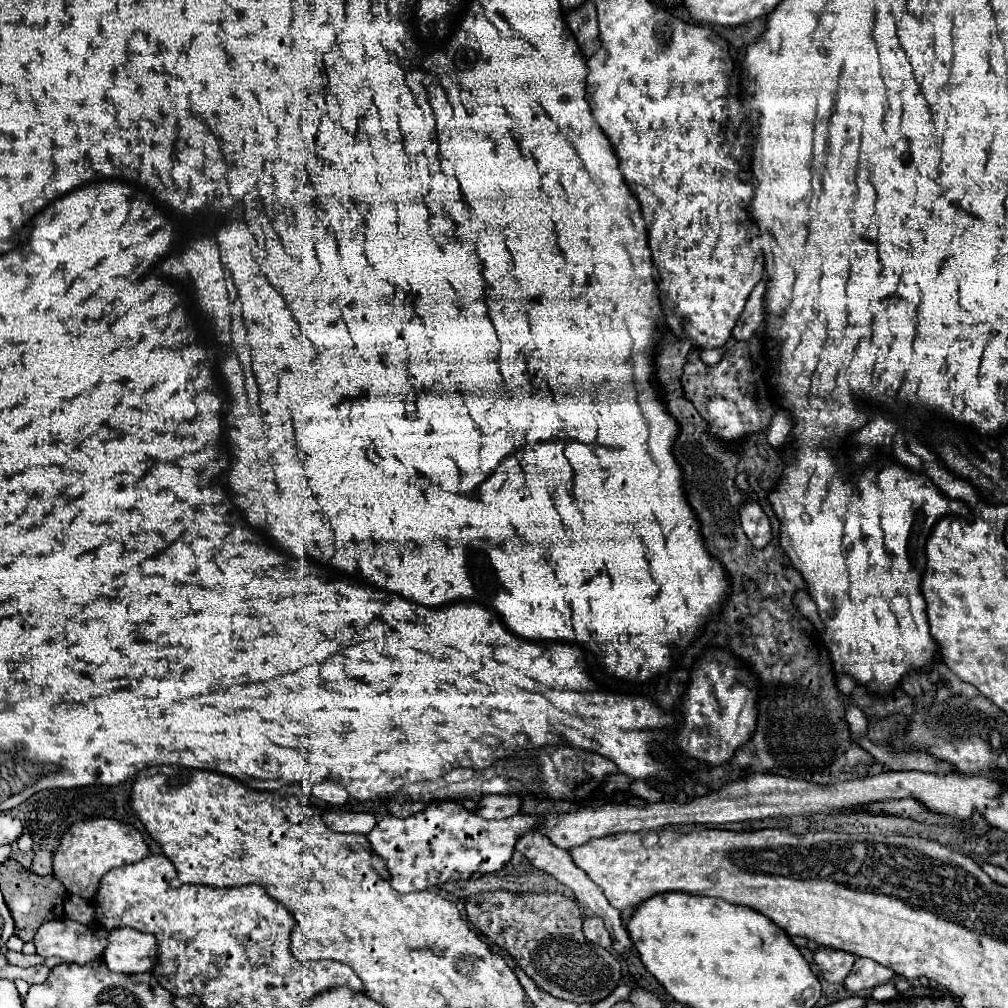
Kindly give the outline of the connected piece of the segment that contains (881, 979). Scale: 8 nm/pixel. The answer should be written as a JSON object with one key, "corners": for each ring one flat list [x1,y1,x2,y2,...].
{"corners":[[856,959,850,975,844,979,844,987,850,993,866,991,872,987,878,987,882,983,888,983,894,977,894,973,882,965,878,965,872,959]]}

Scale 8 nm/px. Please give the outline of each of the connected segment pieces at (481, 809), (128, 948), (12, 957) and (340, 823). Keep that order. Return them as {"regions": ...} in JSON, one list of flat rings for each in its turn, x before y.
{"regions":[[[484,795,476,803,476,815,482,819,506,819,514,817,522,807,522,801,514,795]],[[112,929,104,961,116,973,150,973,158,963,156,937,136,929]],[[8,951,8,963,10,965,18,965,18,967,34,967,34,965,42,965,44,959,40,955,24,955,24,953,16,953,16,951]],[[322,813,322,821,332,829,332,831,338,831,338,833,360,833,360,835,368,835,374,825,376,825,376,819,374,815,370,813]]]}

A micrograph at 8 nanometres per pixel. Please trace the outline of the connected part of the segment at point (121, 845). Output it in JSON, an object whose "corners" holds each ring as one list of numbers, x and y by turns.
{"corners":[[86,819,74,823,64,837,60,839,60,847,54,853,54,877,62,881,62,885,84,899,92,899,94,891,98,891,98,883,104,873,108,873,114,867,136,863,142,857,148,855,148,845,144,843,140,831,132,825,120,823,116,819]]}

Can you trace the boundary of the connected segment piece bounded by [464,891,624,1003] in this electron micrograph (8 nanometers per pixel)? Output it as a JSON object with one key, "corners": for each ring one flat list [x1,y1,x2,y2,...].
{"corners":[[490,891,476,893,464,899,466,915,472,925,478,927,482,935,486,935,494,945,506,951,516,965,546,993,558,999,574,1001,574,1003,596,1003,606,999,624,979,622,963,604,947,586,941,582,935,582,911,576,901,564,897,562,893,510,893,510,891]]}

